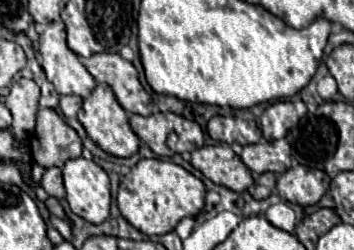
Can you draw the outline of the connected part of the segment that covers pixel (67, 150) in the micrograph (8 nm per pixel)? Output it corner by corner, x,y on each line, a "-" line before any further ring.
39,109
36,127
28,137
33,161
42,167
62,167
68,159
76,159
82,153
82,141
78,133
64,123
54,109

